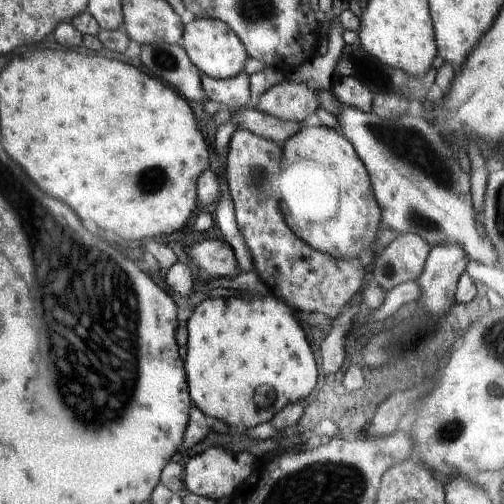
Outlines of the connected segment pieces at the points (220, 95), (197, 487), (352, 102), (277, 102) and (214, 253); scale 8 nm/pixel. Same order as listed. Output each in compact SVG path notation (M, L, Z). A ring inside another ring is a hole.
M245 70L227 79L215 79L201 73L200 80L204 94L210 100L222 102L223 105L234 110L246 106L249 101L249 75Z
M212 447L204 453L189 456L188 462L184 469L184 486L186 492L197 494L215 501L231 496L236 488L242 486L244 480L250 476L250 473L259 465L260 461L256 460L251 454L228 454L224 449Z
M352 75L335 77L331 92L342 105L361 110L363 113L372 112L371 106L374 100L372 91Z
M282 81L257 100L257 109L283 121L312 122L320 107L318 93L321 91L321 88L309 88L306 83Z
M208 239L190 247L192 262L216 278L243 274L234 256L234 249L225 239Z

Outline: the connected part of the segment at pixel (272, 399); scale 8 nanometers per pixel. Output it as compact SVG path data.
M272 294L266 298L254 297L254 300L208 298L194 310L185 325L188 341L183 363L193 403L206 416L242 429L271 422L285 406L306 400L318 382L318 366L294 310Z

